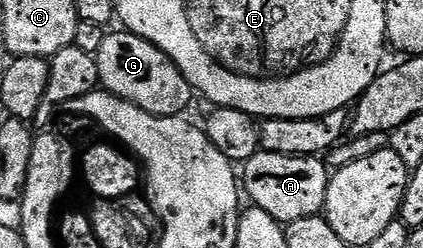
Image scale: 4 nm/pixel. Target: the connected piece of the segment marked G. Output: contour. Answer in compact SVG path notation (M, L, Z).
M126 31L108 32L97 54L99 83L114 97L125 99L141 111L149 111L158 117L178 117L189 107L193 99L191 85L181 71L153 43Z

